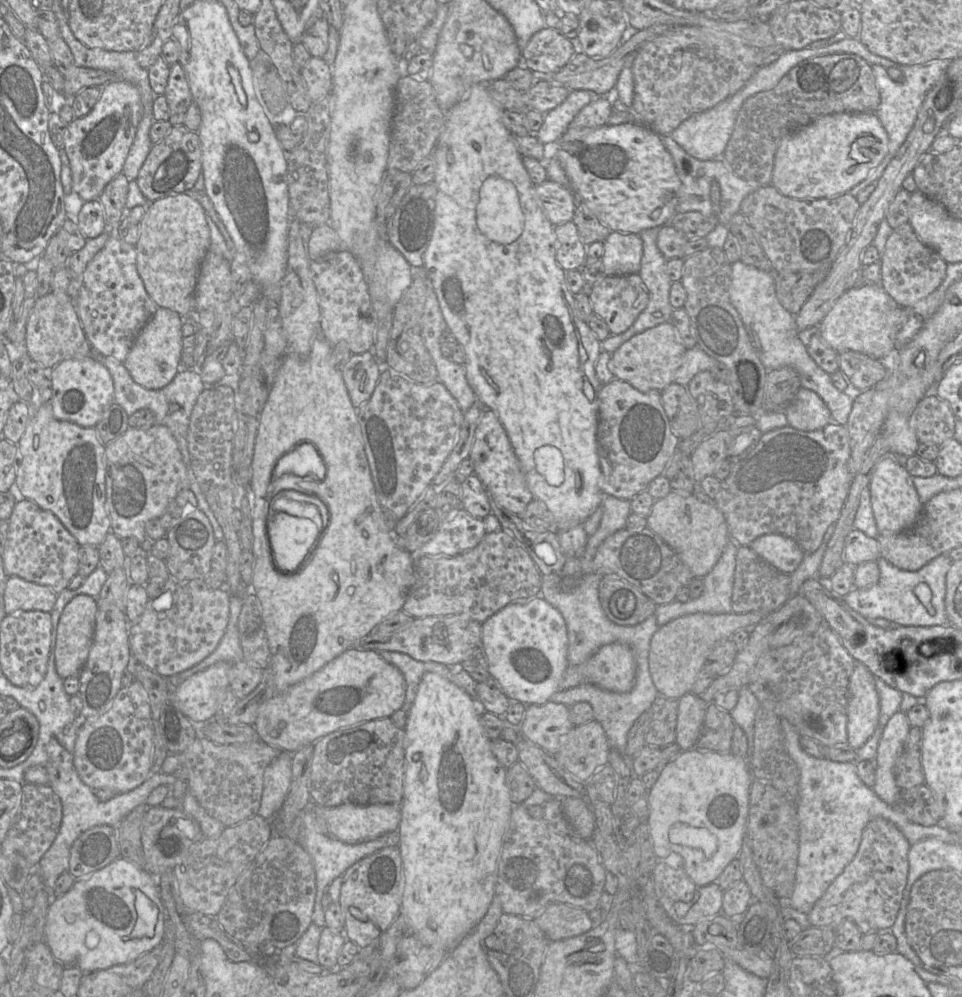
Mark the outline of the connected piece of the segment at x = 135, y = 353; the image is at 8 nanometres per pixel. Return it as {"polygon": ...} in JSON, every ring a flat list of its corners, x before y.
{"polygon":[[158,308,139,333,123,362,133,380,146,389,160,390,168,385,178,372,182,355,183,317,167,308]]}

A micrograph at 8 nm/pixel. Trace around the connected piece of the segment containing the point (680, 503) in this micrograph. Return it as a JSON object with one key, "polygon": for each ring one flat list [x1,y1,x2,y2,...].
{"polygon":[[674,491,655,500,646,527,675,551,695,578,703,578,712,570,730,539,726,520,716,504,701,502,693,494,681,495]]}

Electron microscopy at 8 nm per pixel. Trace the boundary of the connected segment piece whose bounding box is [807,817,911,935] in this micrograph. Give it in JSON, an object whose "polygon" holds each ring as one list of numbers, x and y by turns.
{"polygon":[[882,817,872,818,863,830,860,846,853,860,835,878,807,914,810,925,836,929,842,920,850,919,858,926,863,935,890,930,900,909,903,890,908,877,910,846,901,831,892,822]]}

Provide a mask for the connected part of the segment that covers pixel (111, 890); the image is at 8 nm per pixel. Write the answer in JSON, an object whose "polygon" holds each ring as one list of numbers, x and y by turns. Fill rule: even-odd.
{"polygon":[[122,856,85,878,75,879,66,893,52,898,44,927,44,942,54,958,64,967,75,966,83,973,130,963,160,946,163,937,164,907,157,878],[91,931,99,936,99,942,93,949,85,945,86,936]]}

